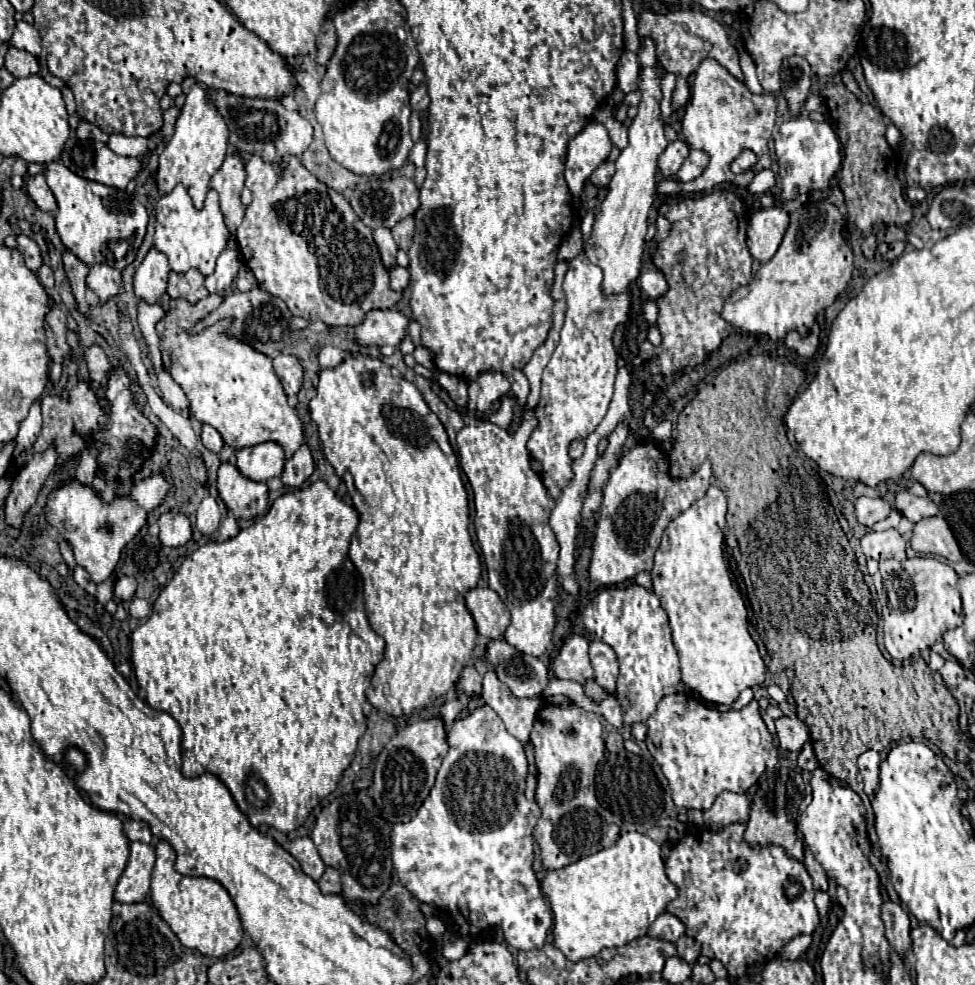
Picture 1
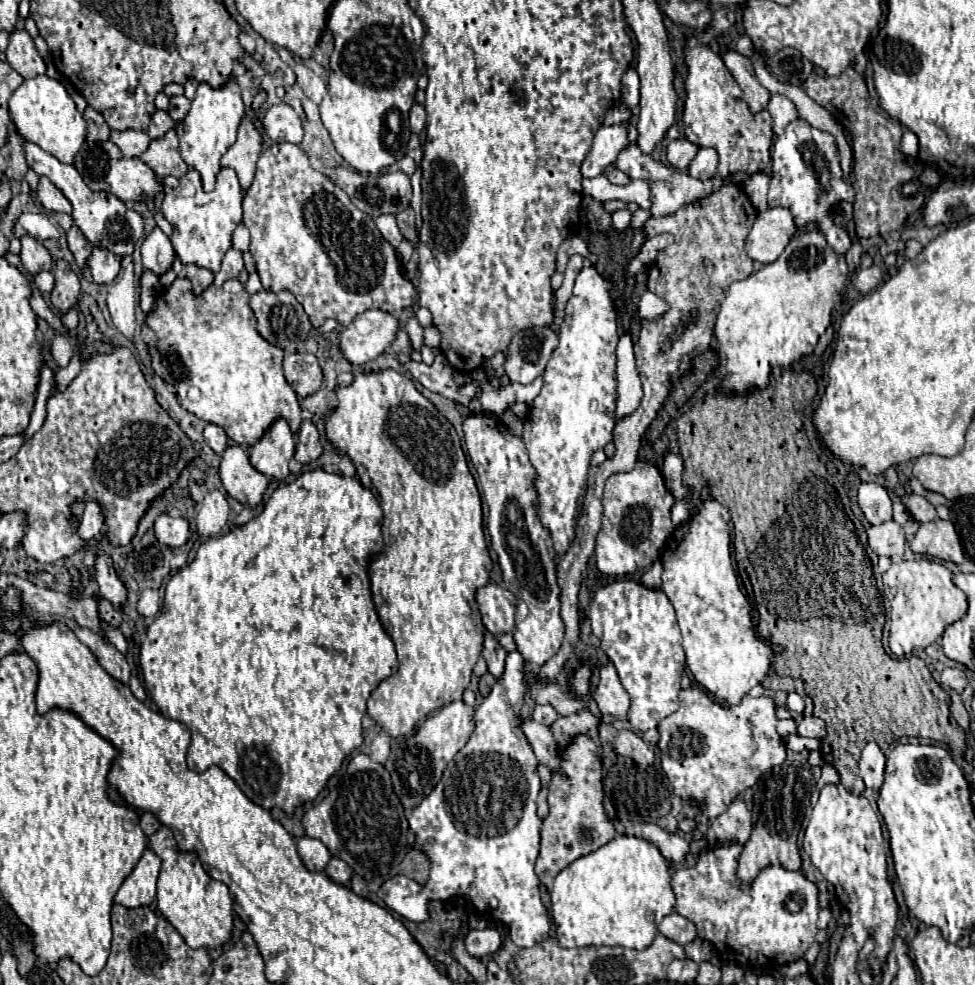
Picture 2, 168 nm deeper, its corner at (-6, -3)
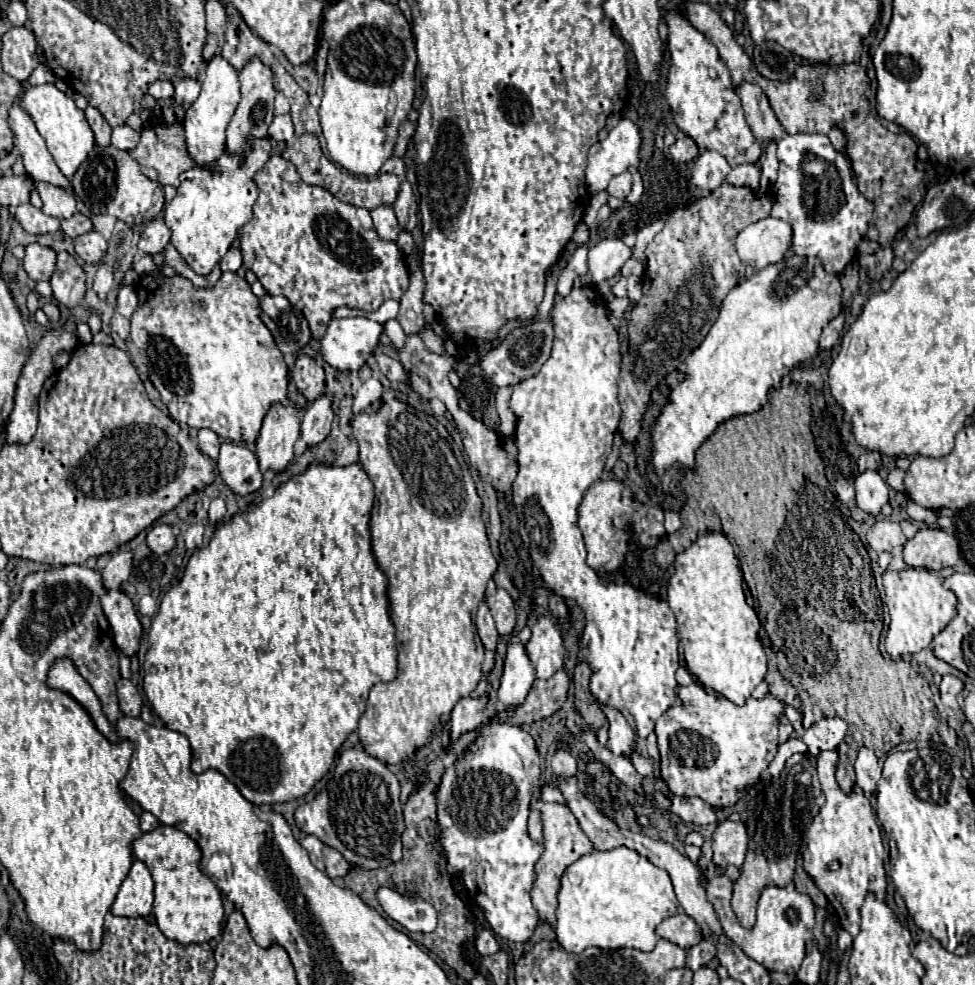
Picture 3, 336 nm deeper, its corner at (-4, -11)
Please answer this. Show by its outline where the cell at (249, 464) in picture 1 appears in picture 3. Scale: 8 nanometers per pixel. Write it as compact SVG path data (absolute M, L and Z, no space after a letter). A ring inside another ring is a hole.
M273 404L263 420L255 456L261 472L281 472L293 460L293 446L299 438L299 418L295 406Z

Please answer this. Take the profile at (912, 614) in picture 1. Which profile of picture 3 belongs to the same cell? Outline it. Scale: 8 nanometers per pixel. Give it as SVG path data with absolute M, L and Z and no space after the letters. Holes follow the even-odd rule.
M907 568L901 572L887 570L883 574L883 588L885 606L891 616L885 648L891 658L921 652L957 614L957 596L943 586L943 578L927 568Z

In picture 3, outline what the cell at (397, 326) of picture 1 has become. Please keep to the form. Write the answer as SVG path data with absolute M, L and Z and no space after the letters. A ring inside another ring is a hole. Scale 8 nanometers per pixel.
M333 318L321 338L321 354L337 370L357 372L373 356L383 324L369 318Z

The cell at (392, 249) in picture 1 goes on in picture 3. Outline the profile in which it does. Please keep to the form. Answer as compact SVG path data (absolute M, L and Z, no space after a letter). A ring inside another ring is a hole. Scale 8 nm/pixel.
M387 206L375 208L375 210L371 210L371 218L373 218L373 224L375 224L377 234L383 240L389 240L389 242L395 242L397 240L401 228L397 224L397 218L393 214L393 208L387 208Z

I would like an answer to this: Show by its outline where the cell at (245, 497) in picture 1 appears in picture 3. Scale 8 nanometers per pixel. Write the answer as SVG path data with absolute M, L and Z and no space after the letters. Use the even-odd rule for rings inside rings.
M231 442L221 444L217 466L223 482L231 488L233 494L247 496L261 488L261 472L257 458L245 446Z

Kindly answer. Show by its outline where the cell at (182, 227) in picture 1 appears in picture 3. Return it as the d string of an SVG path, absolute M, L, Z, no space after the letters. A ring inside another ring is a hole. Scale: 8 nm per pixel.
M267 138L251 140L251 152L245 158L225 152L211 164L211 168L193 166L179 176L181 186L177 188L177 196L165 206L163 220L171 230L171 244L199 276L207 276L213 270L213 266L231 248L231 242L237 238L239 228L253 218L251 206L257 198L253 174L263 168L269 152L271 144Z

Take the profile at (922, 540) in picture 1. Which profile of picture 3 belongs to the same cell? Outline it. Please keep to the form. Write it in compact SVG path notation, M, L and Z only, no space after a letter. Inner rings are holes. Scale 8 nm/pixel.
M923 528L905 544L903 556L913 568L941 570L957 564L959 544L953 534L947 534L941 528Z

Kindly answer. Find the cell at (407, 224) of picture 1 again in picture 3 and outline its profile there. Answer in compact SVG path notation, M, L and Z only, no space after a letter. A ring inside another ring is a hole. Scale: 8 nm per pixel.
M407 180L401 184L401 192L393 204L393 210L395 210L395 216L399 220L401 230L411 232L417 226L417 202L415 202L411 184Z

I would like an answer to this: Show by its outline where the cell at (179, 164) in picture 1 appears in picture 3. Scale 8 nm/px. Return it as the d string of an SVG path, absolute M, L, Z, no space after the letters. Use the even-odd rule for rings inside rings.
M211 58L205 74L201 76L201 94L193 102L193 106L185 112L185 120L183 120L187 152L197 166L205 168L205 164L217 160L217 156L221 156L221 152L225 150L225 128L233 118L239 100L241 96L239 96L237 70L225 58Z

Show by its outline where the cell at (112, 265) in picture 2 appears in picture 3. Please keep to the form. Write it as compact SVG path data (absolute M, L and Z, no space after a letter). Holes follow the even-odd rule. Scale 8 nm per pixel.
M95 230L75 238L73 244L75 244L75 254L83 258L87 264L99 264L107 256L107 240Z

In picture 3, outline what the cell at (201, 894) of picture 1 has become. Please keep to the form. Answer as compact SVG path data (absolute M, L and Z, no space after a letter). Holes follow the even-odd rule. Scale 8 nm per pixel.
M161 824L153 832L147 832L133 842L133 854L137 860L147 864L153 876L155 882L153 914L157 926L167 938L189 946L211 942L215 936L221 934L223 922L221 892L211 882L211 878L199 870L201 850L187 834L173 826Z

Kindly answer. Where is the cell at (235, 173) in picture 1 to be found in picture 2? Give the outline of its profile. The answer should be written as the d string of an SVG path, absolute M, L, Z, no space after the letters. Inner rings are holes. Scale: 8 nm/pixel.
M259 88L251 102L251 114L245 114L239 124L237 142L229 146L229 150L221 158L223 166L235 168L243 190L251 186L251 180L255 176L255 162L263 150L263 134L255 124L255 112L265 104L265 98L267 98L267 92Z

